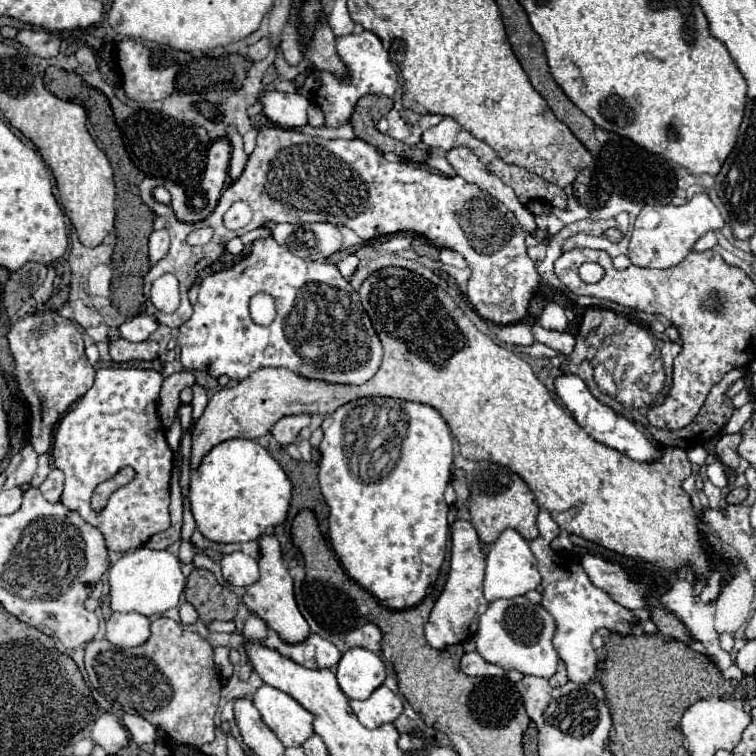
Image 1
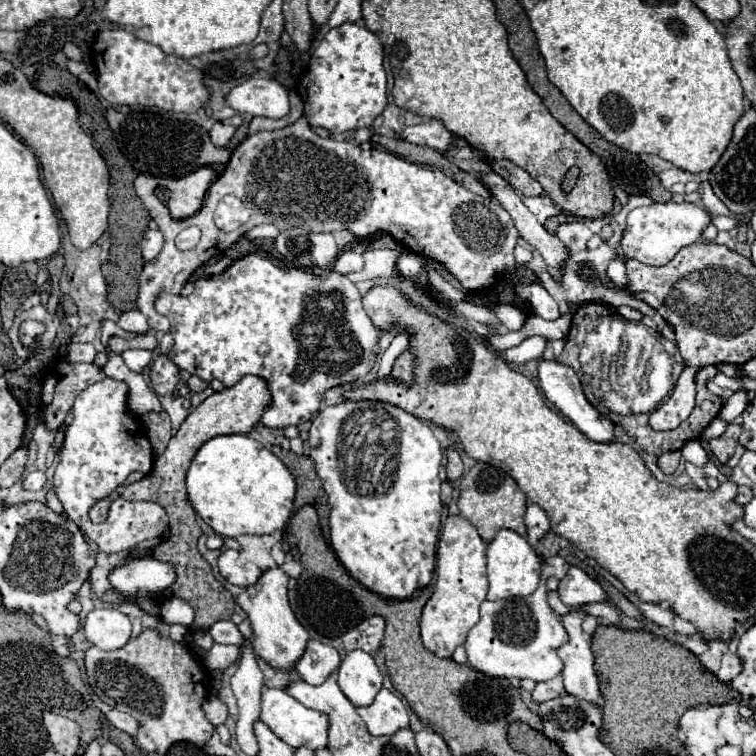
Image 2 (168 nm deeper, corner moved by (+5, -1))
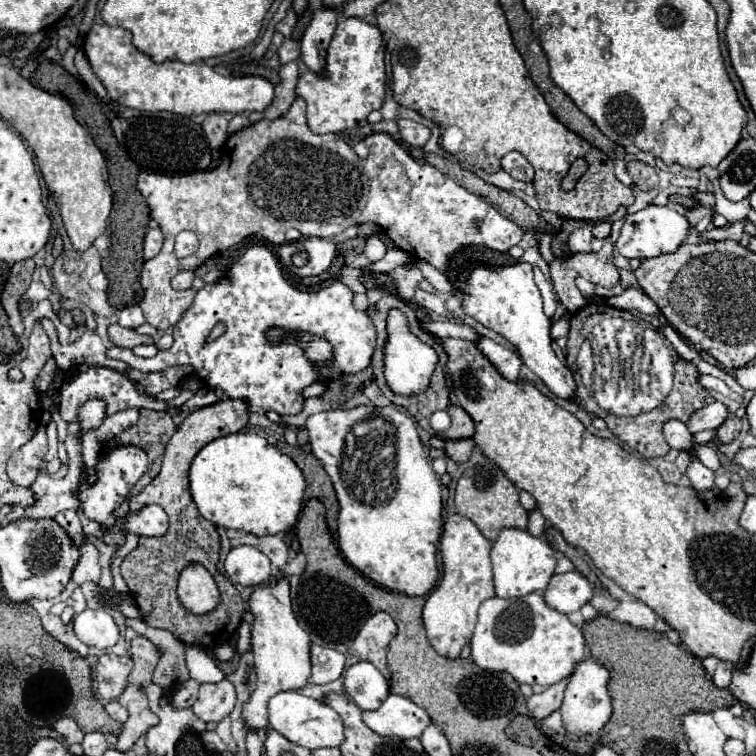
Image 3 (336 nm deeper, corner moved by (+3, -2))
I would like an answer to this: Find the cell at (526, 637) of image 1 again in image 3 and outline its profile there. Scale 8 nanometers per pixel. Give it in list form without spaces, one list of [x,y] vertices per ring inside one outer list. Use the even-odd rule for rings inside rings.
[[[532,592],[528,596],[520,596],[520,598],[490,598],[486,602],[482,602],[480,612],[478,612],[478,624],[472,636],[472,660],[474,664],[478,664],[484,670],[492,670],[492,672],[508,672],[518,684],[540,684],[540,686],[550,686],[556,684],[560,680],[566,680],[576,664],[580,660],[586,660],[592,657],[587,655],[586,646],[584,646],[584,636],[580,632],[578,626],[574,626],[566,614],[556,612],[552,608],[546,606],[542,594]]]

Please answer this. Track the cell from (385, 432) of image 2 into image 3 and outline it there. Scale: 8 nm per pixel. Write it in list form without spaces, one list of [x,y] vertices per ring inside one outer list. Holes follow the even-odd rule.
[[[358,406],[350,410],[326,410],[308,416],[306,428],[310,434],[310,446],[314,456],[324,464],[324,470],[332,478],[334,490],[340,502],[338,514],[338,544],[346,560],[360,570],[366,578],[374,580],[378,586],[402,592],[406,596],[428,594],[440,572],[438,572],[438,540],[442,532],[442,498],[440,498],[440,478],[432,470],[430,450],[420,442],[416,432],[416,422],[394,406],[370,408]],[[384,418],[386,426],[376,428],[376,442],[356,442],[350,434],[360,420]]]

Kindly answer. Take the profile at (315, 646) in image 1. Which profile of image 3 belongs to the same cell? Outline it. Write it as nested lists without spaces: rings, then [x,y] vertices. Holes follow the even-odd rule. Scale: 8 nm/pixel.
[[[316,644],[312,646],[310,654],[312,654],[312,678],[310,678],[312,684],[328,684],[340,678],[346,662],[344,654]]]

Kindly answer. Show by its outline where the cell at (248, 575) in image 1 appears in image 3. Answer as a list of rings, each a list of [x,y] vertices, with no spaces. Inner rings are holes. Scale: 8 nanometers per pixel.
[[[254,546],[232,548],[224,562],[226,574],[234,584],[258,586],[270,578],[270,560]]]

